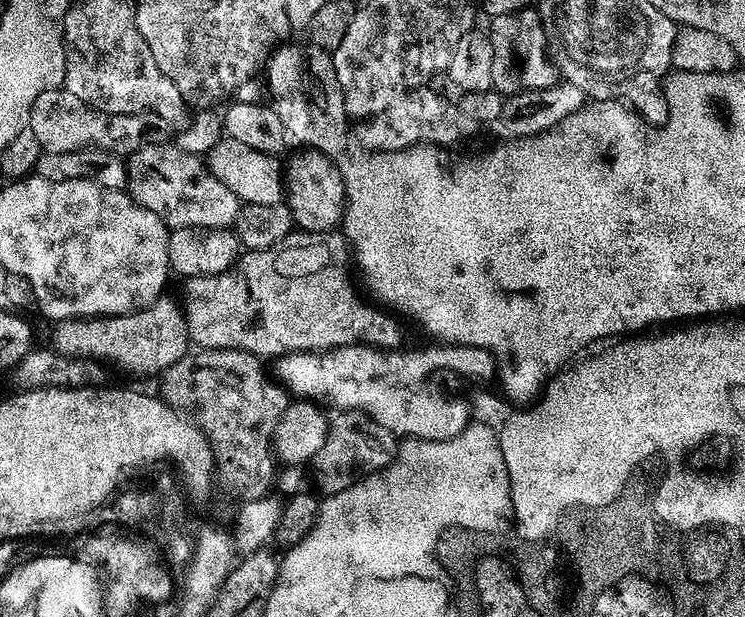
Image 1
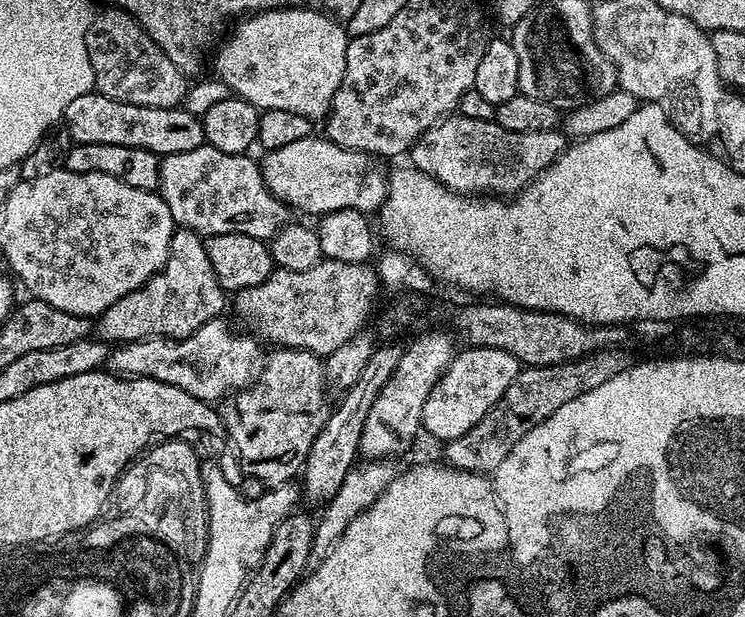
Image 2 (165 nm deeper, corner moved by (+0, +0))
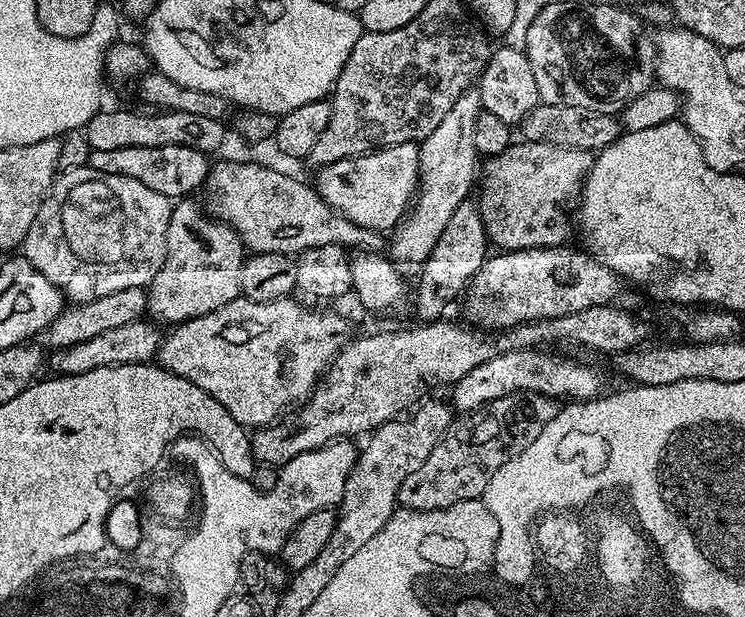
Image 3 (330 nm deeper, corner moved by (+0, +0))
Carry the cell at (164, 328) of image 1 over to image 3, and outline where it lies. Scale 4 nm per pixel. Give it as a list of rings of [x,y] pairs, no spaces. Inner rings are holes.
[[[180,198],[173,203],[170,226],[166,226],[166,258],[162,262],[162,270],[158,270],[158,274],[146,289],[147,315],[161,325],[175,326],[190,318],[210,314],[210,310],[218,310],[218,306],[226,306],[226,302],[234,302],[242,294],[240,283],[242,266],[246,259],[243,241],[231,225],[220,223],[206,214],[205,209],[200,209],[194,201],[192,198]]]

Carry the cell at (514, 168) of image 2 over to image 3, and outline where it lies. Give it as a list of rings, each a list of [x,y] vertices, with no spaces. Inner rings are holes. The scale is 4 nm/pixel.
[[[513,142],[502,154],[487,157],[482,164],[478,203],[489,241],[505,252],[567,245],[572,228],[574,232],[574,224],[573,221],[572,224],[568,221],[568,212],[564,207],[567,206],[568,200],[575,201],[579,197],[588,171],[592,168],[593,159],[593,153],[581,148],[554,146],[546,142]]]

